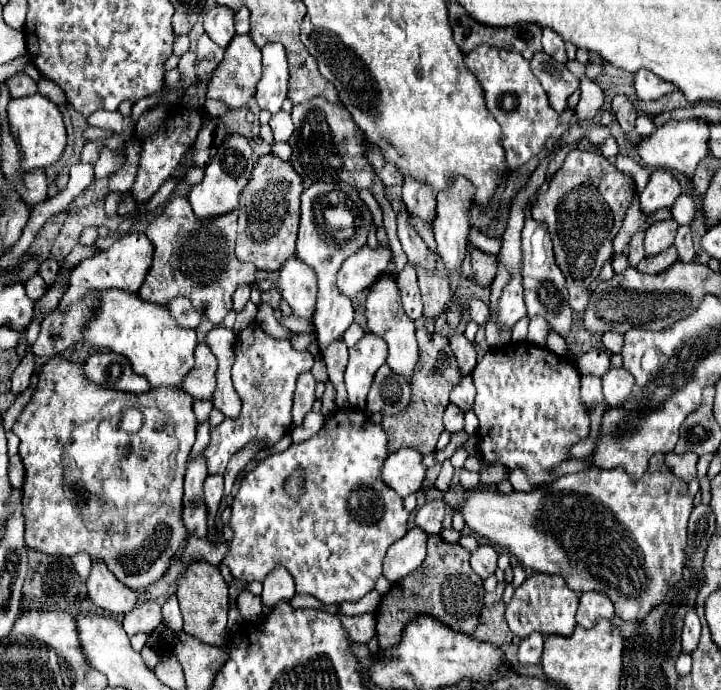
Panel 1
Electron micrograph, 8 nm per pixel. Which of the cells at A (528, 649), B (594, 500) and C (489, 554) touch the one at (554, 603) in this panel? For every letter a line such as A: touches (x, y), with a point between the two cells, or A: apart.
A: touches (533, 632)
B: touches (560, 576)
C: apart

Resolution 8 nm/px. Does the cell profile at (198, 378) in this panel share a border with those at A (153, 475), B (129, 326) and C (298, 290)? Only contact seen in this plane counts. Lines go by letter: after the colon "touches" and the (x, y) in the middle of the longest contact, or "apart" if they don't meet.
A: touches (188, 393)
B: touches (192, 365)
C: apart

